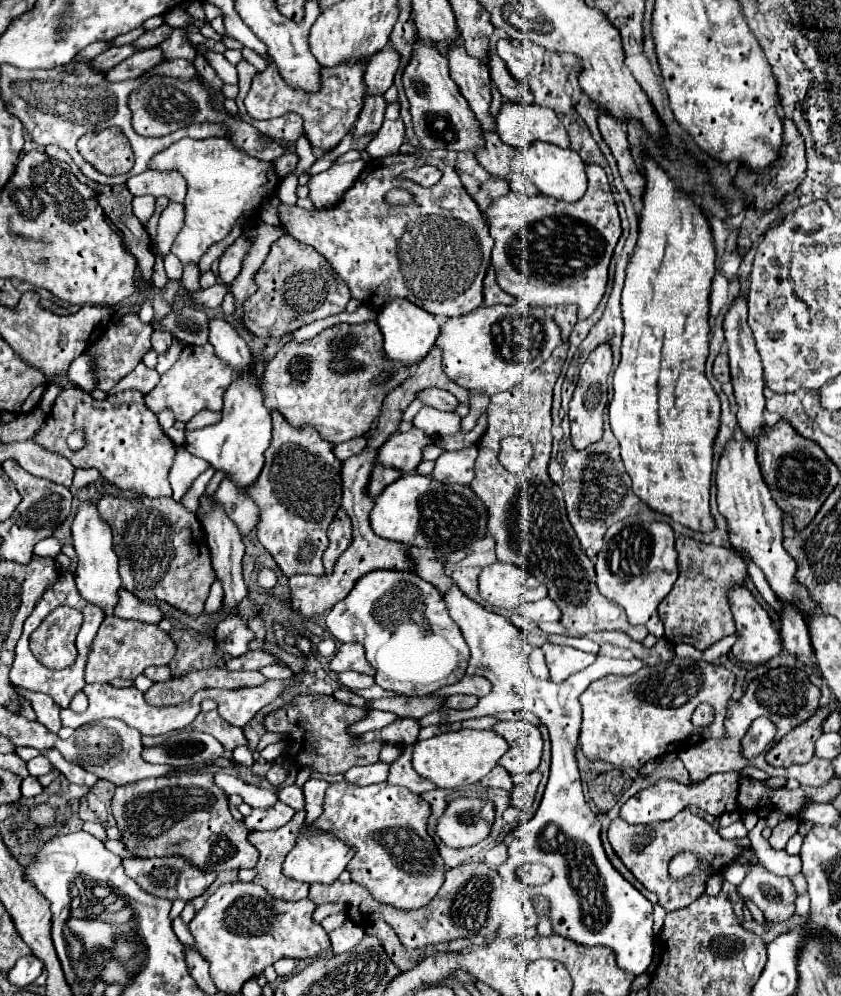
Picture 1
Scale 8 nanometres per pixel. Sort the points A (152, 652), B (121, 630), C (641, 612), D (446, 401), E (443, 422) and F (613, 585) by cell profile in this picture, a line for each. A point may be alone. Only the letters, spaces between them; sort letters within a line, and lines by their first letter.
A B
C F
D
E

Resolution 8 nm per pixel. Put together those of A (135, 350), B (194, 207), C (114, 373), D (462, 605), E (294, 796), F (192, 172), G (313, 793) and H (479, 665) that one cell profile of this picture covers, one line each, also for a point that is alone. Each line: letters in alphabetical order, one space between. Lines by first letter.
A C
B F
D H
E
G

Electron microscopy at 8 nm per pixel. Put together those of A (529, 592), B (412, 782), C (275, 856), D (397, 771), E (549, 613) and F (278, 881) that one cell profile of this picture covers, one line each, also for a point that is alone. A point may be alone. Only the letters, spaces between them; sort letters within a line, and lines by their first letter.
A
B D
C F
E

